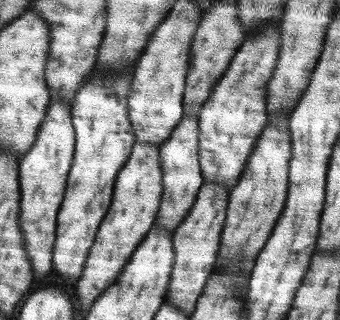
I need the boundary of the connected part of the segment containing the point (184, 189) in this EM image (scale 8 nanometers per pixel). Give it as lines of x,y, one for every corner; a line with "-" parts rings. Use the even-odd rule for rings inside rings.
183,115
180,124
173,129
171,137
161,148
165,181
163,203
157,217
157,224
166,231
174,232
174,229
181,224
185,216
189,215
193,204
196,203
201,181
203,181
197,151
199,151
197,115

